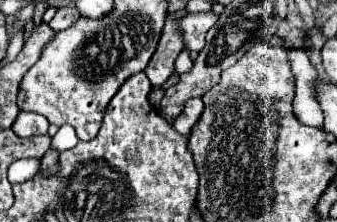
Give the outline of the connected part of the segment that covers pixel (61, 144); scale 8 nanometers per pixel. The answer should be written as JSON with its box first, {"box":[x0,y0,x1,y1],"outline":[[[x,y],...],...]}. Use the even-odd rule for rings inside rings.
{"box":[51,125,77,153],"outline":[[[63,125],[60,127],[58,132],[55,134],[55,137],[52,137],[51,147],[57,149],[59,153],[71,149],[75,143],[77,143],[77,135],[73,131],[73,127],[67,127]]]}

